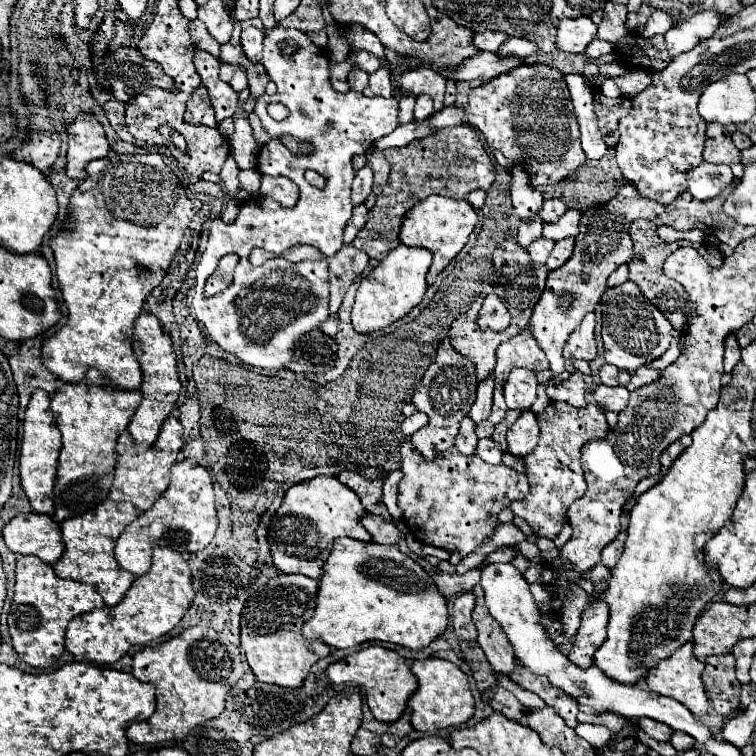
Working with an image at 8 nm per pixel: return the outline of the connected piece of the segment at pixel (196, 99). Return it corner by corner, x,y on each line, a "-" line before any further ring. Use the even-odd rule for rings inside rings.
203,85
197,89
197,93
191,95
191,99
187,101
187,111
185,111
185,123
193,123
193,125
207,125
207,127
217,127
215,121
215,113
209,101
207,91
203,89

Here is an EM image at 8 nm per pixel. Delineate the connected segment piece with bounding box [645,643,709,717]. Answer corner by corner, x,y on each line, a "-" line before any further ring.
685,643
681,649
673,651
673,655
665,661
659,661
657,667
653,667
649,673
647,673
647,685
653,693
657,695
667,695
667,697
673,697
677,699
679,703
683,703
695,717
703,717
709,709
709,701
707,701
707,695
705,695
705,689
703,689
703,681
701,681
701,673
705,669
705,663
695,659
693,657
693,643

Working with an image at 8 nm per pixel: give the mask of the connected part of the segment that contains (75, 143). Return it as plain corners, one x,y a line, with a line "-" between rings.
87,115
87,119
77,119
75,123
71,123
67,127
67,135
67,175
71,179
83,181
87,177
85,165
93,159
103,159
109,153
103,125
93,115

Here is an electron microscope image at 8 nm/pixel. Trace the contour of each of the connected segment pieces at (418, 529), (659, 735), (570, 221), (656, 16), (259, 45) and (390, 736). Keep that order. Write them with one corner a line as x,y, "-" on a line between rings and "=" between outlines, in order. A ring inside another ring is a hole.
405,441
401,445
401,473
403,479
399,483
397,505
403,509
403,521
409,527
409,531
425,545
445,549
447,553
457,551
461,557
467,557
493,535
493,531
497,529
499,511
509,507
511,501
523,499
529,493
529,483
523,473
517,473
515,469
503,463
489,465
481,461
481,457
477,455
467,457
459,453
455,447
441,453
441,457
427,461
425,457
421,457
421,453
417,453
417,449
413,449
411,441
=
637,719
637,725
653,739
657,741
669,741
673,729
669,729
665,723
659,723
659,721
651,721
651,719
=
567,209
567,213
557,219
557,223
543,223
543,237
553,241
577,237
579,219
581,219
581,213
577,209
=
653,11
649,15
649,21
645,23
645,29
643,29
643,37
655,37
655,35
661,35
661,33
667,33
667,29
673,27
673,17
669,17
669,13
661,13
661,11
=
249,27
249,29
243,29
241,33
241,45
243,45
243,51
245,55
251,59
251,61
261,61
261,51
263,51
263,31
255,29
255,27
=
409,709
401,715
401,719
397,719
395,723
391,723
389,725
389,729
387,729
387,733
381,737
381,743
385,745
385,747
395,747
403,737
407,737
409,733
413,731
413,727
411,727
411,721
409,721

